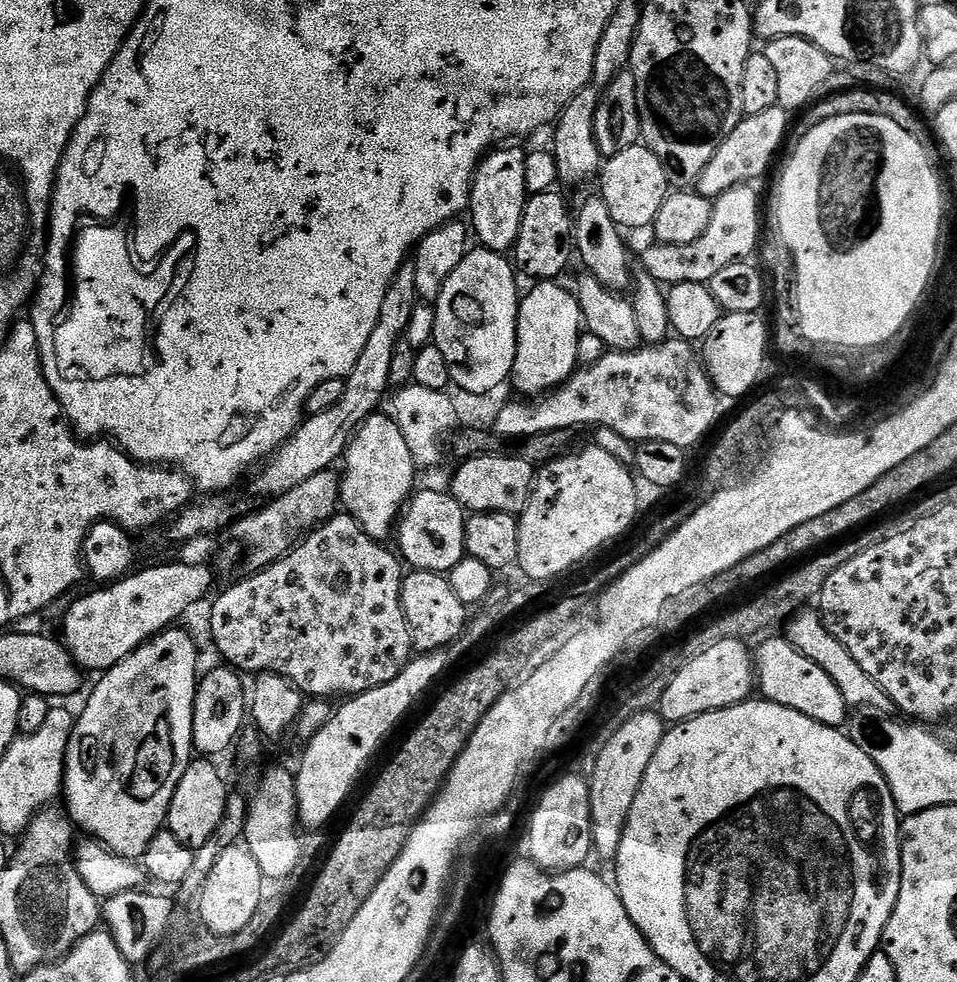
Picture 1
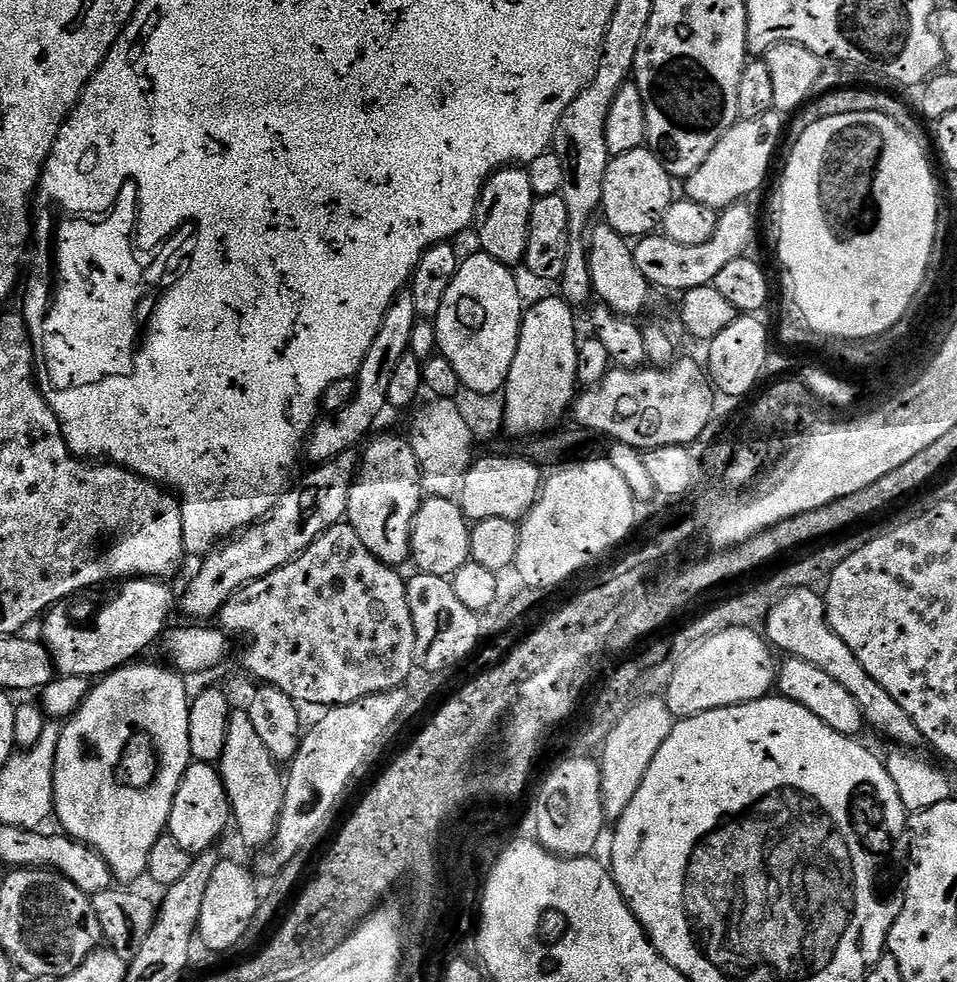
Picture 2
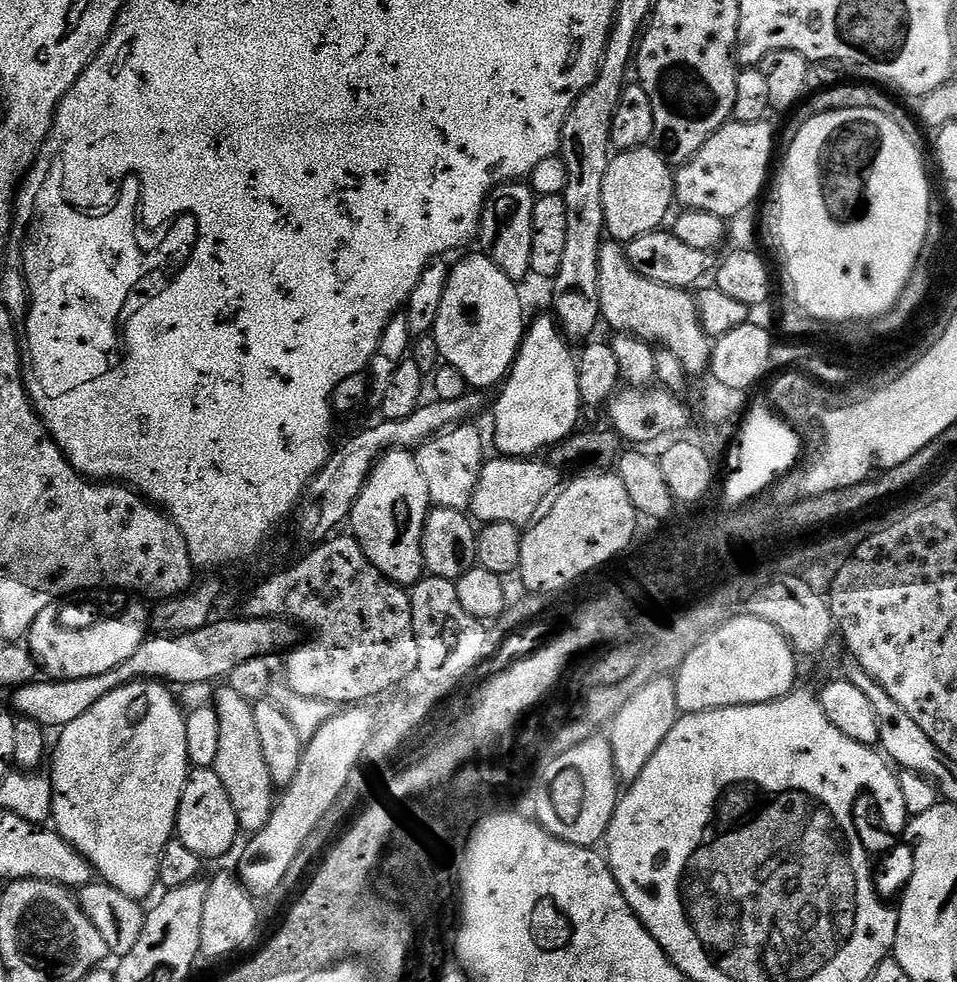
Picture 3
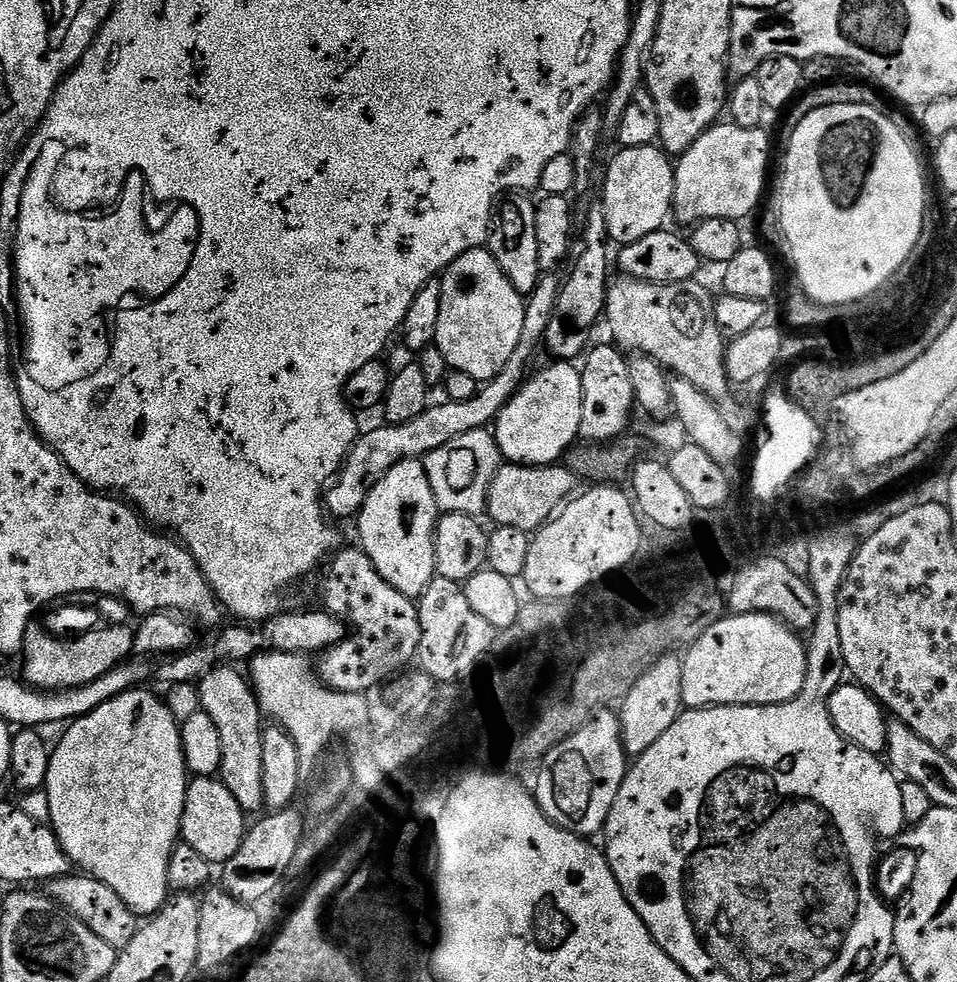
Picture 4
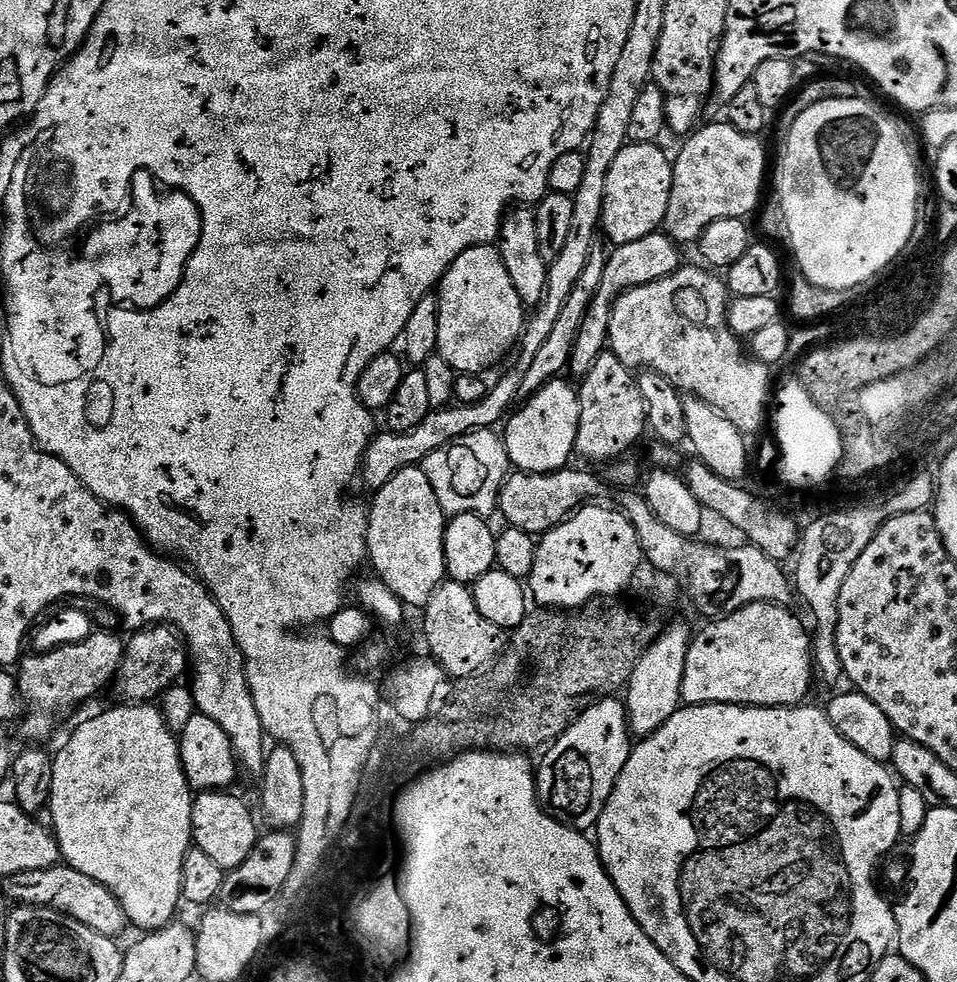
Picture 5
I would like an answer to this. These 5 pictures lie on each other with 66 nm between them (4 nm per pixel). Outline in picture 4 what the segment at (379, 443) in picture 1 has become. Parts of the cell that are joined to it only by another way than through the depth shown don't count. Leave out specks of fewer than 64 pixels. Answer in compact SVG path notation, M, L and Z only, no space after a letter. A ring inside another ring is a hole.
M420 460L398 462L398 466L394 466L390 474L386 474L386 478L382 478L382 482L378 482L374 490L370 490L358 517L358 523L360 523L358 544L368 555L370 562L378 570L378 574L382 574L382 578L386 578L386 582L390 582L394 590L418 598L430 586L430 582L436 579L438 575L436 571L437 519L438 509L434 490L430 486L428 469Z

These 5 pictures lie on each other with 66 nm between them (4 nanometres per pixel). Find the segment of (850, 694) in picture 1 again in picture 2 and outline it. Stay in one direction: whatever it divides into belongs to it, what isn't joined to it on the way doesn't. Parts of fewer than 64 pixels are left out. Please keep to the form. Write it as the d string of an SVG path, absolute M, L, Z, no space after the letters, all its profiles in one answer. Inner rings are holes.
M815 587L794 588L784 592L773 605L766 619L771 647L776 650L781 648L785 657L806 662L811 667L822 670L822 674L830 674L830 678L834 678L838 686L846 686L846 690L850 690L850 694L858 702L865 721L871 727L873 724L886 739L893 740L896 743L893 745L903 746L908 750L919 749L922 737L918 726L914 726L910 714L906 714L906 710L902 710L902 706L898 706L898 702L894 702L894 698L890 698L890 694L886 694L886 690L882 690L882 686L878 686L878 682L874 682L874 678L866 674L866 666L862 666L862 662L854 658L850 646L846 646L846 642L842 642L842 638L832 632L826 618L824 597L816 591Z

